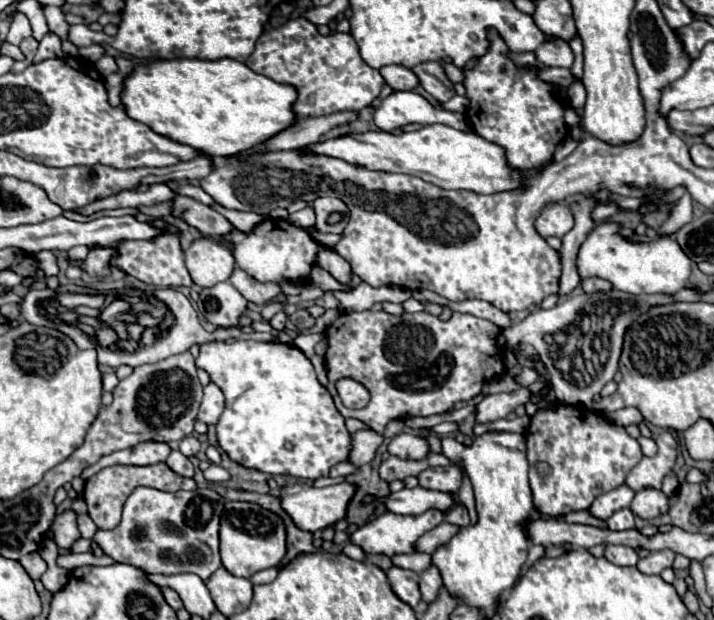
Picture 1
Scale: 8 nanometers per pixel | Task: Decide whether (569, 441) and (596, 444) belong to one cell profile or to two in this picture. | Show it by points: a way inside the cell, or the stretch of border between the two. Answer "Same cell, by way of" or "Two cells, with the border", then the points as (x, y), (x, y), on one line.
Same cell, by way of (583, 445)

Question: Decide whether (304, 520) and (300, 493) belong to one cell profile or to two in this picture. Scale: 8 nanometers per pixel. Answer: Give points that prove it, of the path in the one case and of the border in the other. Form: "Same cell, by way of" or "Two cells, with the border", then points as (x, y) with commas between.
Same cell, by way of (307, 507)

